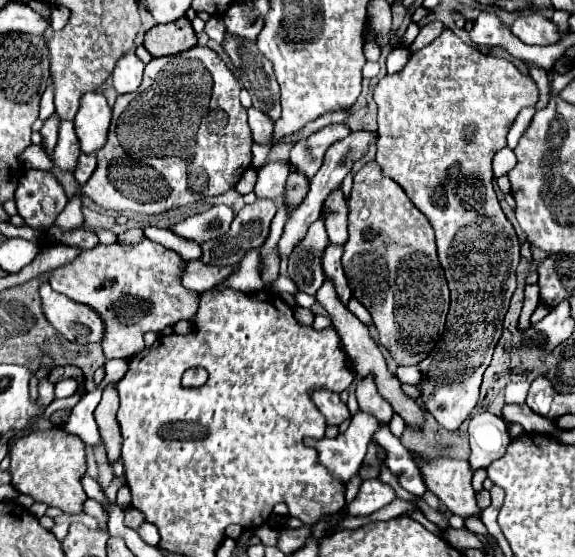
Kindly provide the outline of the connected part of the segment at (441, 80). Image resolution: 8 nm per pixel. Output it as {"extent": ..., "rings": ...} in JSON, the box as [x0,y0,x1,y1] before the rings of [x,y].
{"extent":[373,28,539,430],"rings":[[[445,28],[427,48],[413,52],[401,72],[381,78],[373,98],[379,122],[375,160],[381,166],[381,172],[403,186],[407,196],[433,224],[439,262],[449,282],[451,306],[445,332],[429,358],[419,364],[419,370],[423,374],[423,406],[443,428],[457,430],[475,408],[475,392],[479,392],[483,372],[491,362],[493,346],[501,338],[503,316],[509,308],[511,294],[517,288],[515,270],[519,264],[519,240],[497,202],[491,160],[497,150],[507,146],[505,136],[517,114],[527,106],[535,106],[539,90],[535,80],[521,74],[509,60],[483,54],[473,44],[465,44],[457,34]]]}

